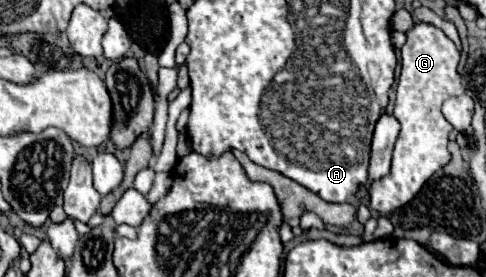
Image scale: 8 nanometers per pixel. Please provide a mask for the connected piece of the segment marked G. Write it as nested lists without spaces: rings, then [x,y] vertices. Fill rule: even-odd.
[[[422,22],[416,24],[406,36],[408,40],[402,46],[402,72],[396,88],[394,118],[400,122],[400,136],[394,148],[392,170],[370,188],[370,208],[380,214],[390,214],[408,204],[424,182],[448,164],[450,152],[446,144],[452,124],[442,116],[440,106],[446,98],[464,94],[460,74],[456,72],[460,52],[454,42],[440,28]]]

